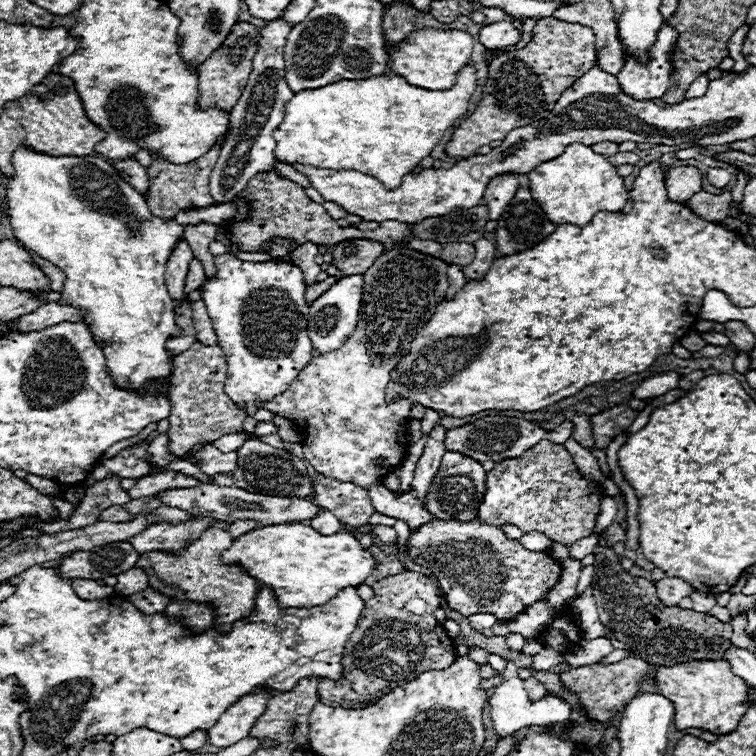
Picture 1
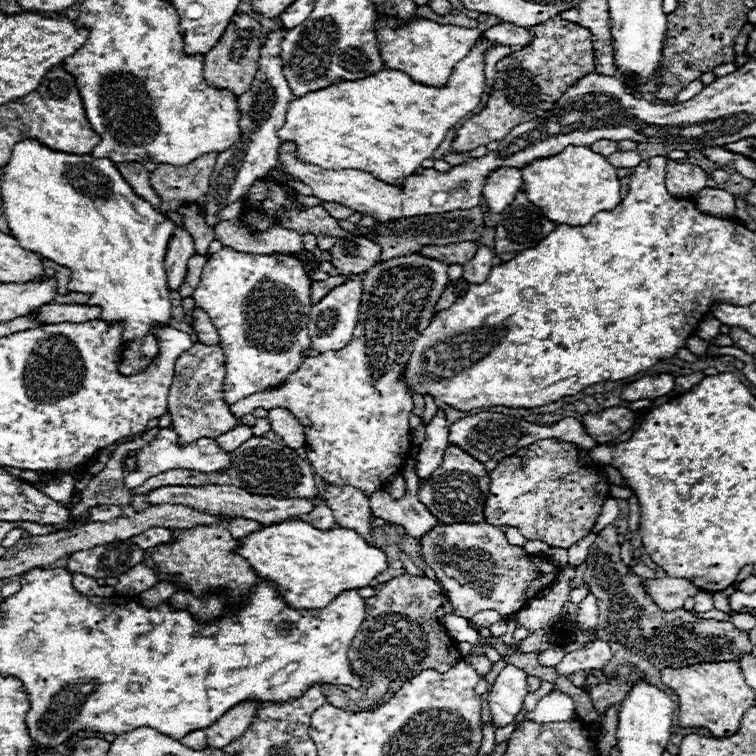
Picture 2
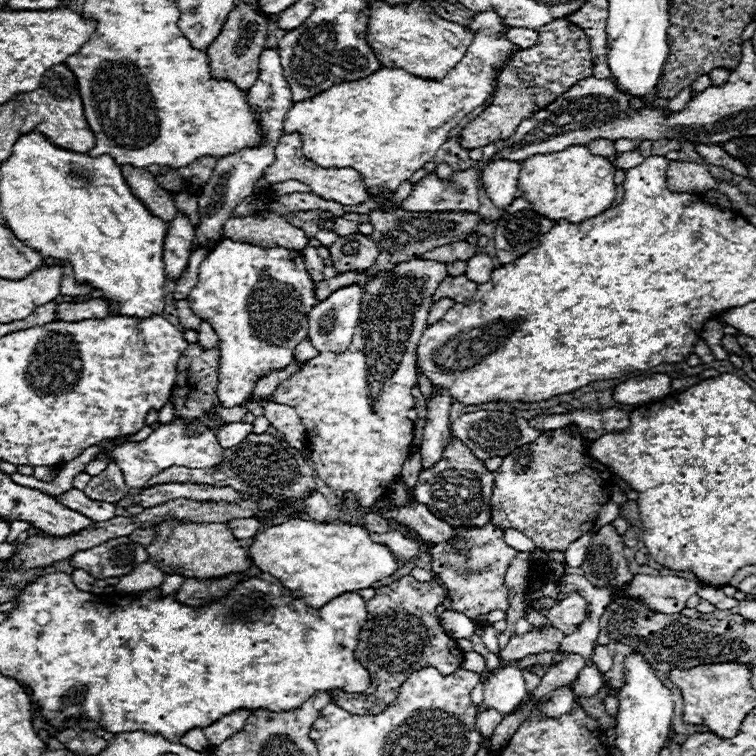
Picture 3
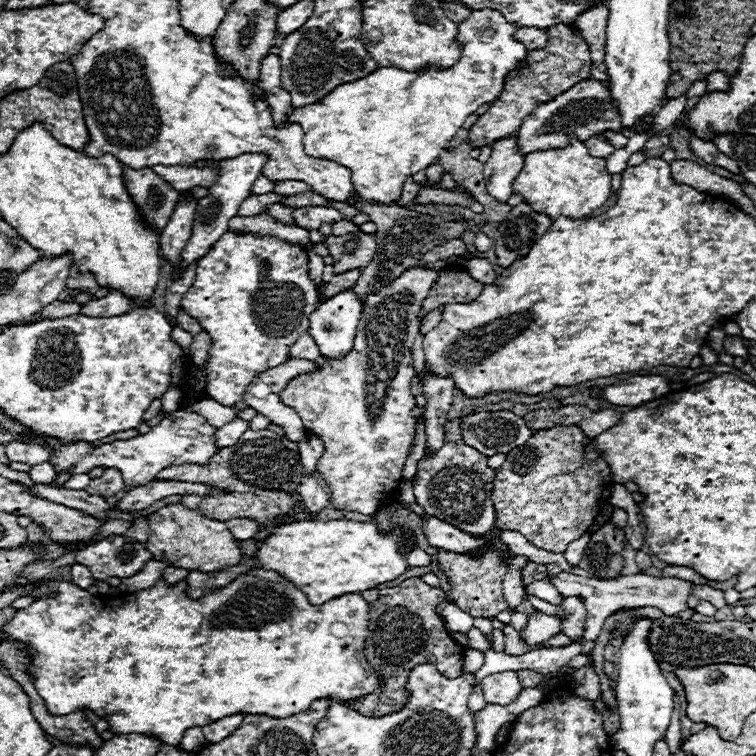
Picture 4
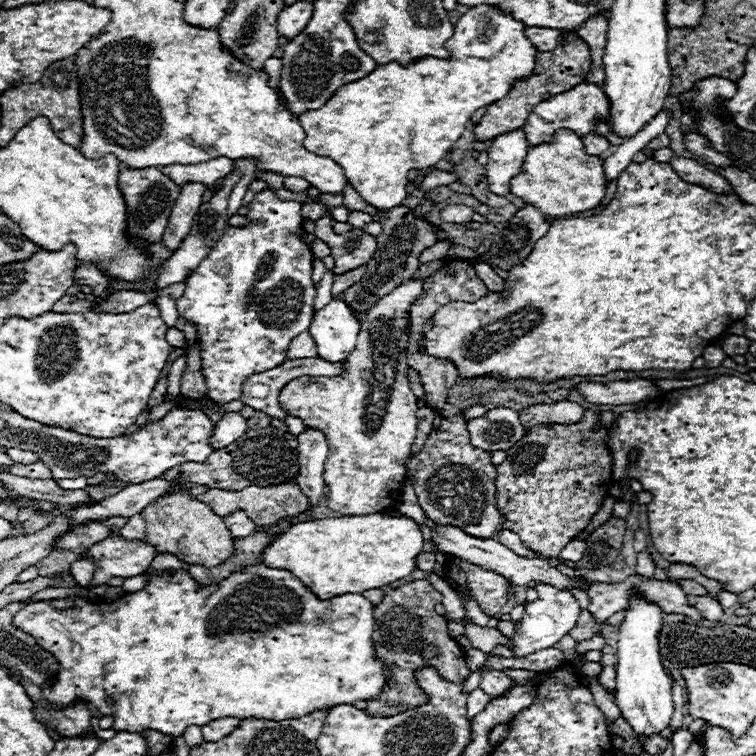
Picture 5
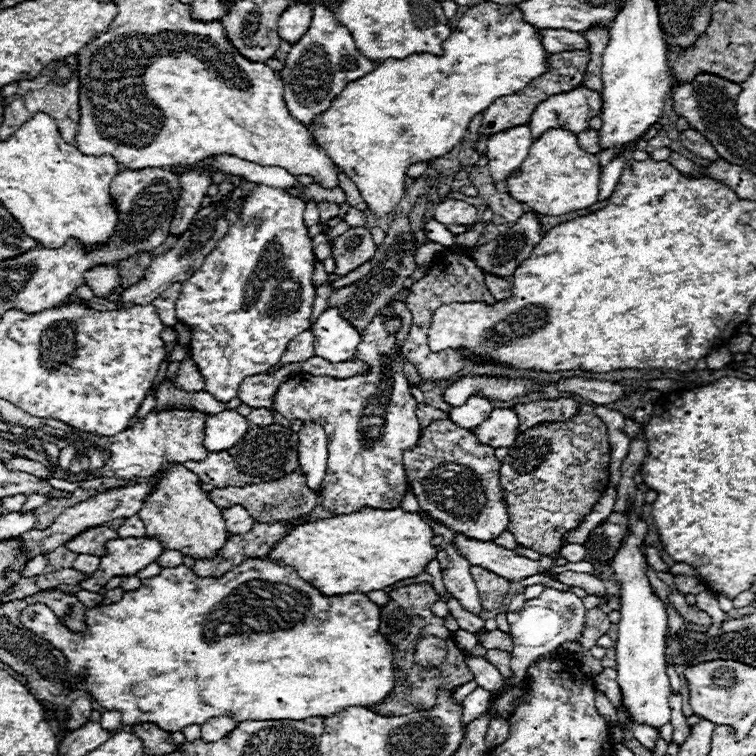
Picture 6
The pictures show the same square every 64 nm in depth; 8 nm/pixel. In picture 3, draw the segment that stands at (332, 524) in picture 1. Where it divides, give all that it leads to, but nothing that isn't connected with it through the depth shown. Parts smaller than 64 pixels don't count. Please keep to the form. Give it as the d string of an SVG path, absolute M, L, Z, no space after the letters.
M316 490L316 492L312 492L308 498L306 498L306 514L314 520L314 522L326 522L326 518L328 518L328 514L330 514L330 504L328 504L328 500Z

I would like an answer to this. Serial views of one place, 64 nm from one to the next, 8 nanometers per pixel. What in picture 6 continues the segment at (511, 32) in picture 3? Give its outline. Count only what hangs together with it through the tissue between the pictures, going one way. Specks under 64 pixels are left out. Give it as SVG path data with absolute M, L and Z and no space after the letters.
M538 30L540 40L546 52L564 52L564 50L582 50L588 48L588 42L582 34L578 32L568 32L568 30Z

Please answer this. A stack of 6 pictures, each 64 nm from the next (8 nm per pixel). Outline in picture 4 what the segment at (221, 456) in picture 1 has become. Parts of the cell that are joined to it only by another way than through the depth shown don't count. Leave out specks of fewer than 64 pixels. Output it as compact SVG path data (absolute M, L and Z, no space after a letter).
M176 410L144 436L136 436L130 440L116 440L112 444L104 444L94 450L90 450L92 444L64 446L64 448L60 448L60 452L56 452L56 456L50 462L56 472L62 472L64 468L74 466L74 474L82 474L82 472L88 474L88 470L94 466L104 466L104 468L114 466L122 472L122 480L128 486L142 486L142 484L152 482L156 478L156 474L168 466L180 466L180 464L206 466L208 460L220 450L216 446L214 432L216 432L216 428L210 426L206 422L206 418L202 418L200 414Z

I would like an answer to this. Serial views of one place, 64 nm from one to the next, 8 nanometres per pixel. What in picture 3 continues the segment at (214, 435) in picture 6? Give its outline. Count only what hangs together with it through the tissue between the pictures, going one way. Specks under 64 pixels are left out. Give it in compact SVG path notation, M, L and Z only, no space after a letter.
M232 422L232 424L224 424L224 426L216 432L216 438L218 438L218 444L220 444L222 448L234 448L236 444L244 442L250 432L252 432L252 424Z

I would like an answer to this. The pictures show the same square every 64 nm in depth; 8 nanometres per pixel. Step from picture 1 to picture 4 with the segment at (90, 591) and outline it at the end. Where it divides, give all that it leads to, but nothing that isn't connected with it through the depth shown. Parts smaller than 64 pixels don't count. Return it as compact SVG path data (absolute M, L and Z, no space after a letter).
M80 564L72 566L70 576L72 576L72 582L82 590L88 590L94 584L94 578L92 578L92 574L90 574L90 570L86 566L80 566Z

